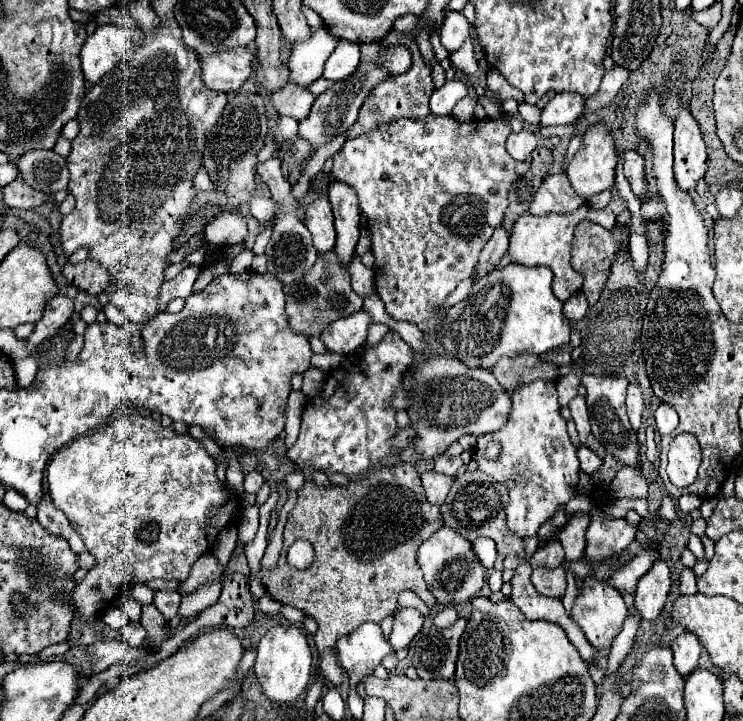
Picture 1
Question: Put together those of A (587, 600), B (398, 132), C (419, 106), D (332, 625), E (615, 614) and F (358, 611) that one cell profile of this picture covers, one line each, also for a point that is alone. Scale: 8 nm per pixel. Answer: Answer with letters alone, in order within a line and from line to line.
A E
B
C
D F

